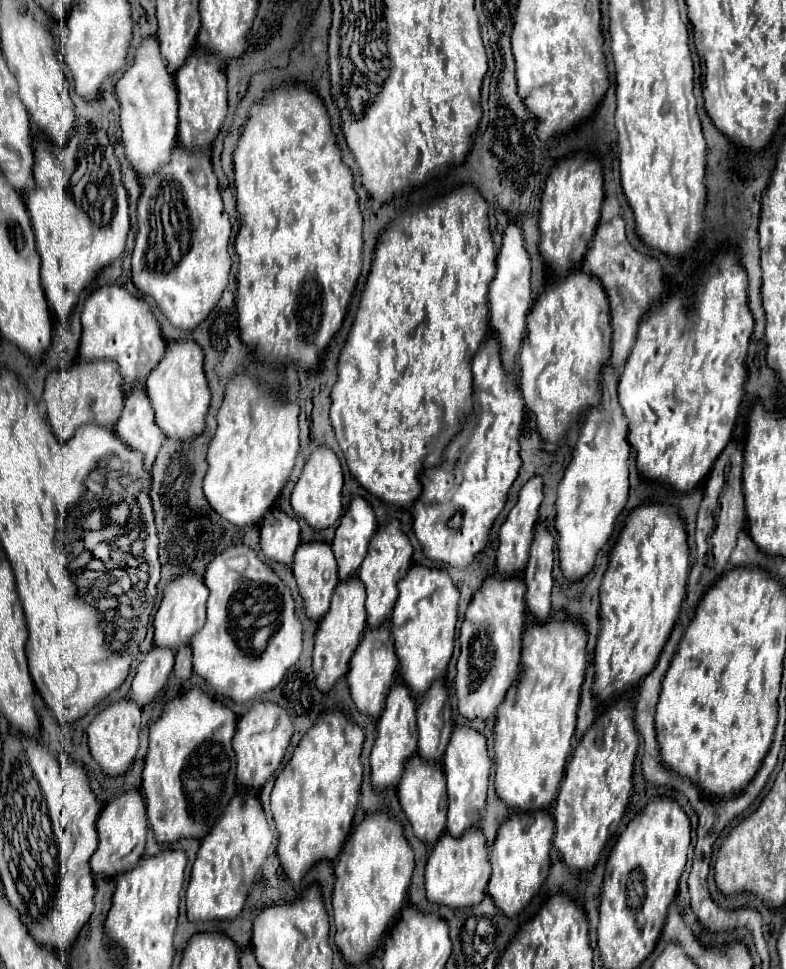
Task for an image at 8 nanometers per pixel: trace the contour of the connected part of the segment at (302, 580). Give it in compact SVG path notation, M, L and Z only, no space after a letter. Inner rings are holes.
M302 543L294 555L294 565L292 565L296 583L298 583L298 593L302 597L302 605L304 605L304 613L308 619L312 619L314 623L318 623L330 605L334 587L338 585L340 577L338 577L338 569L336 569L336 561L334 561L334 553L330 549L330 543Z

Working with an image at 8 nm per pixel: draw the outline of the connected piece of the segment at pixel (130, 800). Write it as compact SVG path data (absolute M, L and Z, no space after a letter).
M128 791L114 801L110 801L104 811L100 813L100 819L96 823L100 845L96 853L90 859L90 869L96 877L102 879L114 879L116 875L126 873L128 869L134 869L138 861L144 855L146 845L146 833L148 833L148 819L146 819L146 805L140 791Z

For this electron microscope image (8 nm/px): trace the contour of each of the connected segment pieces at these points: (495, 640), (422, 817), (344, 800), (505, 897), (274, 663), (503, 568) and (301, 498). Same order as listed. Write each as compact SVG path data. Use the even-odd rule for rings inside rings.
M490 575L480 591L476 591L474 599L466 609L466 617L460 627L460 655L456 663L456 697L458 697L458 711L468 719L482 719L494 721L498 705L504 701L506 691L518 677L520 671L520 651L522 651L522 633L526 629L526 601L524 601L524 581L512 577L510 581L502 581L498 575Z
M414 757L414 761L408 761L406 765L410 765L410 769L406 769L402 785L398 785L398 799L402 811L408 817L414 835L424 843L434 845L444 835L446 827L446 781L442 767L434 765L432 761L422 761L420 757Z
M326 711L318 717L316 725L302 735L298 747L294 749L294 755L286 763L284 771L280 771L280 775L276 777L276 785L272 789L272 813L280 833L278 857L282 871L292 881L292 885L298 885L316 863L336 859L352 831L362 785L362 743L364 731L358 725L352 725L340 711Z
M546 811L520 813L500 825L490 853L492 875L488 881L488 895L494 899L494 905L506 917L518 915L540 891L550 869L552 837L554 837L554 821Z
M232 545L222 551L206 569L204 583L210 589L208 617L204 629L192 641L194 653L194 673L200 675L216 695L228 697L234 703L246 703L262 693L274 689L284 673L298 661L302 651L302 623L294 613L294 599L290 589L280 581L280 577L258 559L246 545Z
M532 477L520 491L518 503L514 509L508 513L508 519L500 527L500 547L498 547L498 557L496 557L496 573L504 575L506 579L512 575L522 575L526 561L528 561L528 551L534 539L534 525L538 521L538 507L542 503L542 477Z
M318 447L310 453L300 479L296 481L290 497L290 505L298 517L302 517L312 529L328 529L336 523L336 519L342 513L342 485L344 485L344 475L338 457L334 455L332 449L328 447Z

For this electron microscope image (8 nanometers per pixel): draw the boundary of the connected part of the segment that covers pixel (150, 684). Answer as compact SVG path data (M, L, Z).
M152 647L152 651L138 665L138 673L132 681L130 699L140 707L154 701L156 695L164 689L172 673L172 667L174 667L174 651Z

